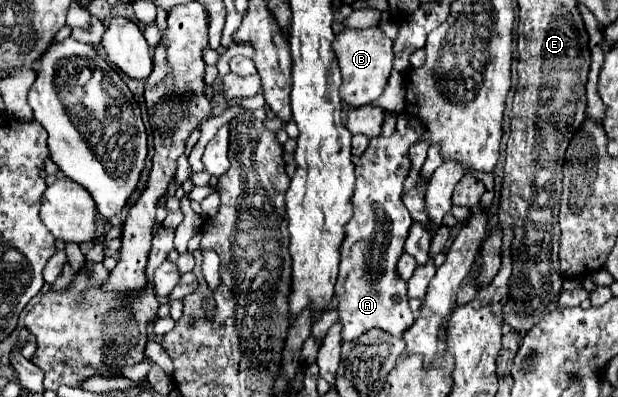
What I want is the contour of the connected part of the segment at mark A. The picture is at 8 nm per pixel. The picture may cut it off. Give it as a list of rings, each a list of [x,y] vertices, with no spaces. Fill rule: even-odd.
[[[399,110],[395,134],[389,138],[369,138],[367,150],[361,156],[353,156],[357,178],[367,182],[367,190],[363,194],[365,198],[351,198],[353,218],[345,226],[345,238],[341,244],[341,266],[335,284],[335,298],[339,302],[337,322],[343,324],[341,342],[355,340],[371,328],[379,328],[391,336],[401,336],[415,320],[407,304],[407,282],[403,282],[403,278],[397,274],[397,262],[403,254],[403,242],[409,226],[413,224],[411,214],[401,200],[401,188],[411,166],[409,148],[421,134],[421,124]]]

